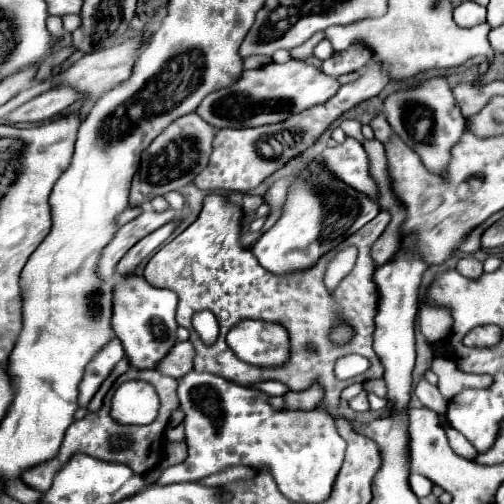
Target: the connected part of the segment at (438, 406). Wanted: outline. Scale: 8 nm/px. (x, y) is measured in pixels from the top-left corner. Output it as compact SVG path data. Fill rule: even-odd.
M421 380L419 386L417 386L417 398L421 400L423 406L439 412L439 414L445 414L445 408L447 408L447 402L441 400L439 392L435 386L431 386L427 380Z

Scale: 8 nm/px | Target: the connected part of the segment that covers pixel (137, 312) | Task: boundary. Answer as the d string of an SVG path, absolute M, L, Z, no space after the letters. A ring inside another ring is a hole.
M129 274L129 276L123 276L115 284L111 328L117 334L117 338L121 340L125 354L133 368L137 368L137 370L155 368L155 364L177 342L175 308L177 308L177 294L171 290L165 290L165 288L151 286L143 276Z

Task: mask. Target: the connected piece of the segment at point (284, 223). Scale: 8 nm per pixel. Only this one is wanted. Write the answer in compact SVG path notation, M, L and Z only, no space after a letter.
M315 158L291 178L279 220L257 240L251 252L259 264L273 274L307 270L319 260L319 256L329 252L331 246L339 246L341 238L357 232L373 220L379 210L377 200L371 200L367 194L359 194L359 190L351 190L345 182L339 182L339 178L335 178L335 174Z

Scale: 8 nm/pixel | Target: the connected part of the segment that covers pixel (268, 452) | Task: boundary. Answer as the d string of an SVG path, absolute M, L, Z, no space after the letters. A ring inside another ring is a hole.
M195 370L179 378L177 394L185 412L189 456L185 462L161 470L155 484L197 482L227 466L267 466L285 498L293 502L323 502L329 498L347 448L329 414L321 410L281 412L271 408L267 404L269 396L259 390ZM203 416L209 424L203 424Z

